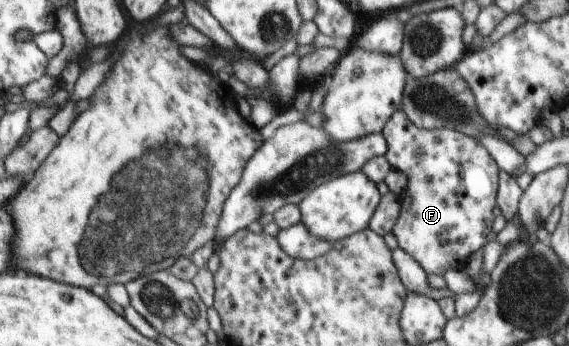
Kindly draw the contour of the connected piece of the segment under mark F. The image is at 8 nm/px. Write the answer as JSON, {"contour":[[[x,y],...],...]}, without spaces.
{"contour":[[[397,110],[380,132],[388,144],[385,157],[392,169],[399,170],[407,178],[406,190],[398,197],[400,212],[391,233],[397,247],[409,254],[427,275],[440,275],[448,268],[448,260],[468,260],[486,242],[486,234],[492,224],[492,208],[497,200],[500,170],[494,159],[476,141],[454,129],[423,129],[414,126],[403,110]]]}

